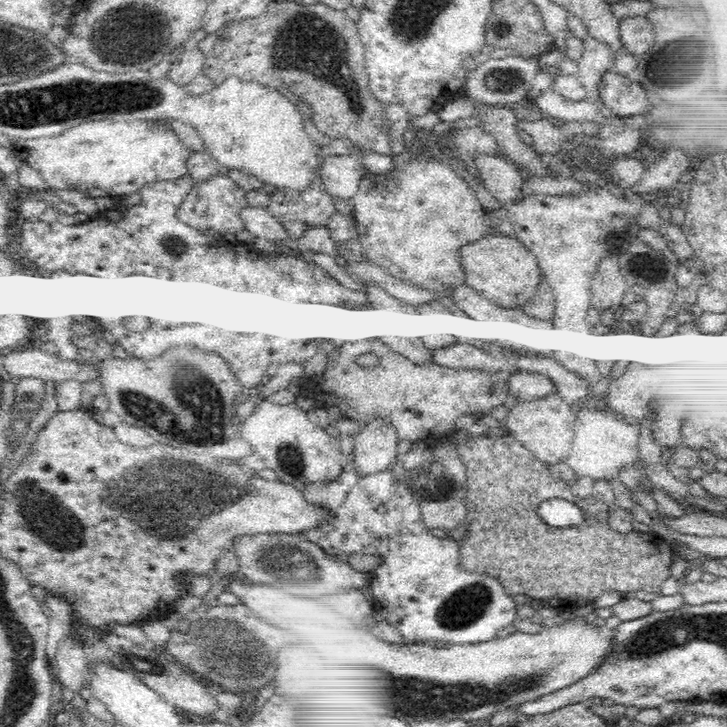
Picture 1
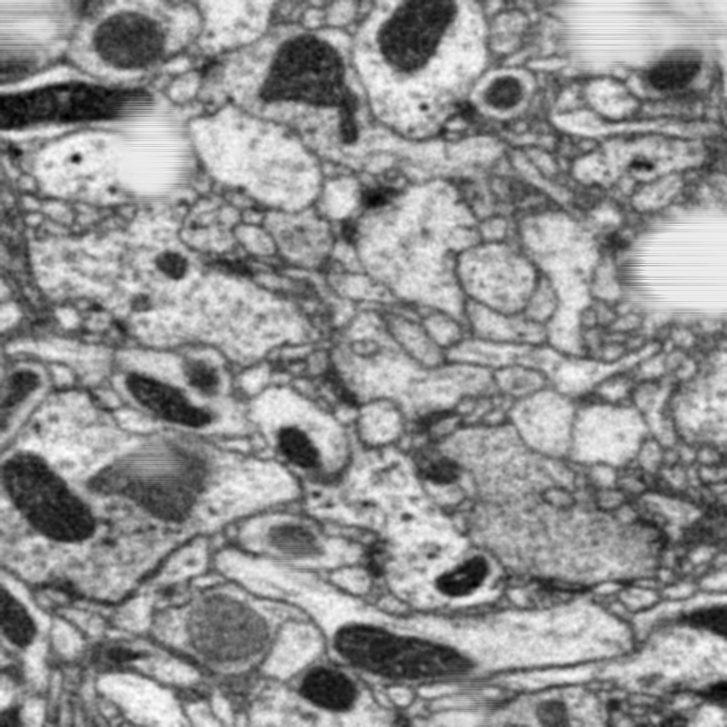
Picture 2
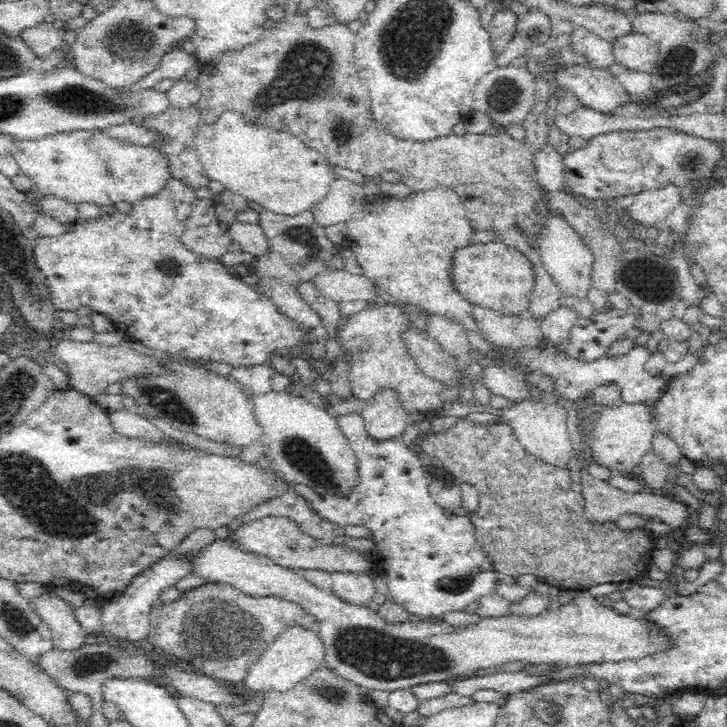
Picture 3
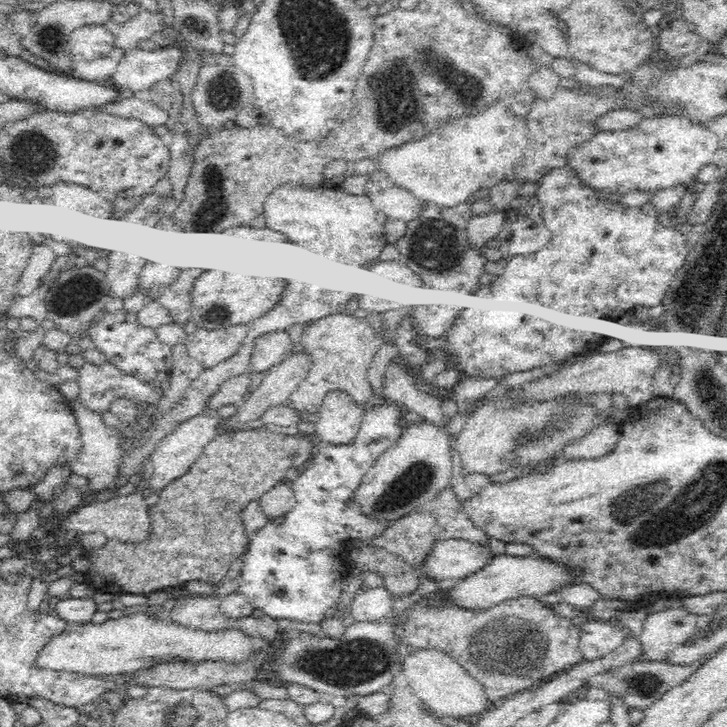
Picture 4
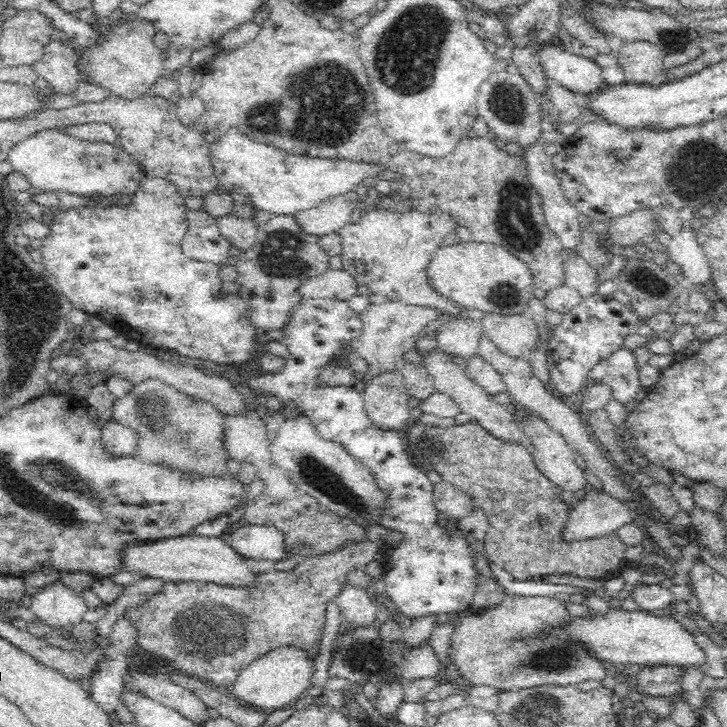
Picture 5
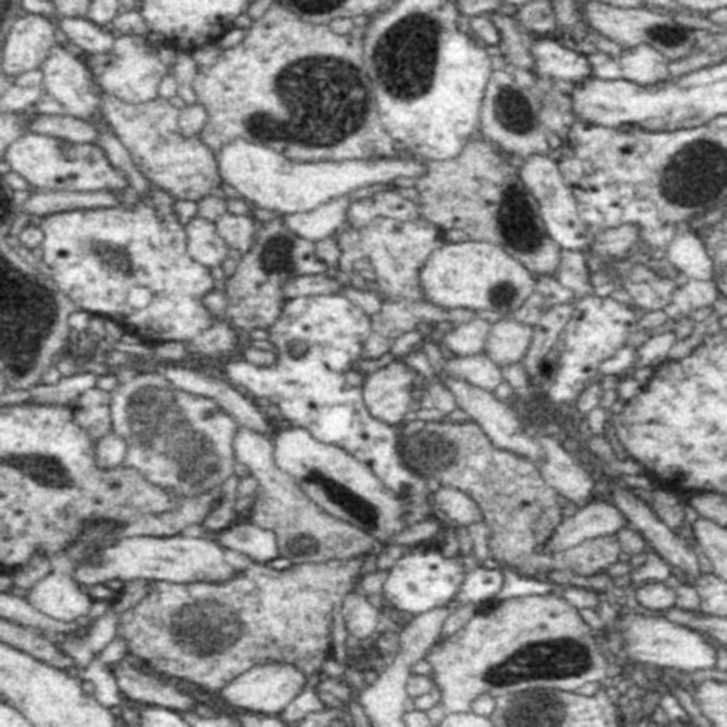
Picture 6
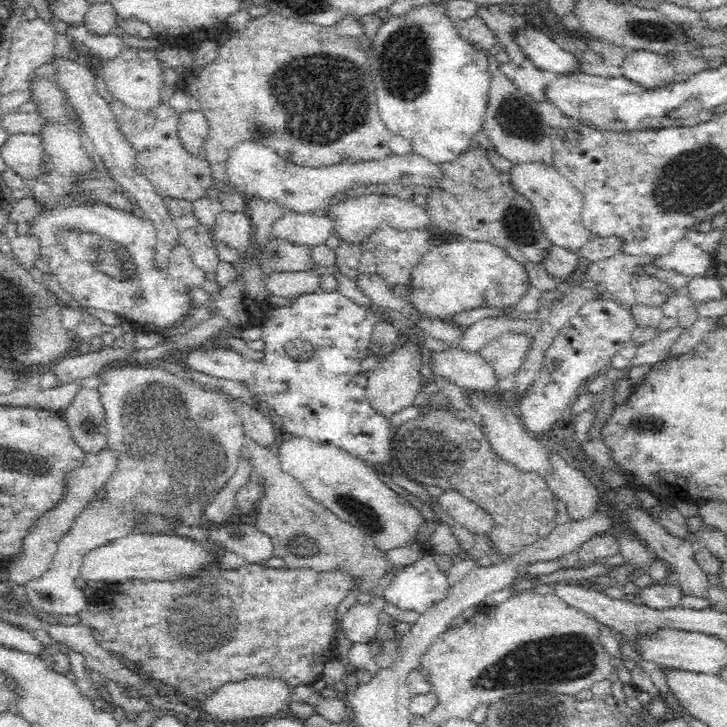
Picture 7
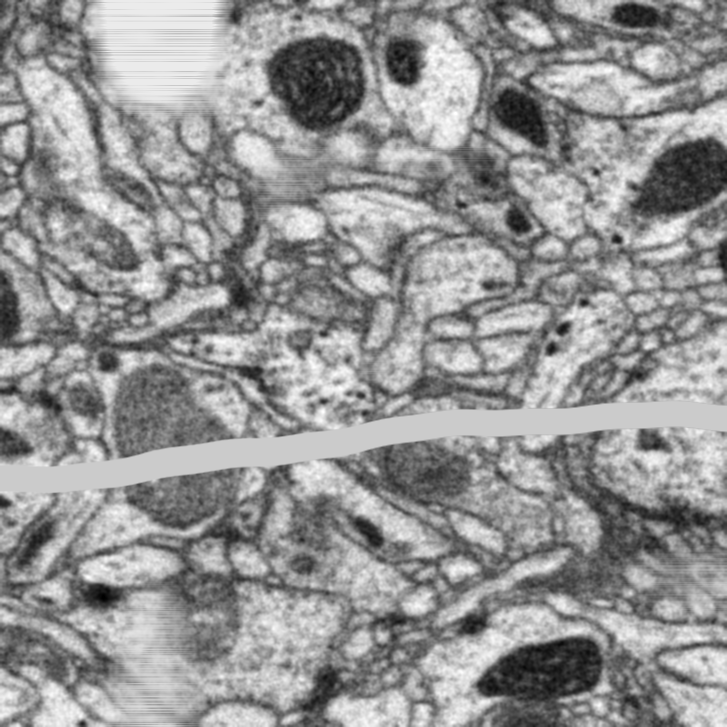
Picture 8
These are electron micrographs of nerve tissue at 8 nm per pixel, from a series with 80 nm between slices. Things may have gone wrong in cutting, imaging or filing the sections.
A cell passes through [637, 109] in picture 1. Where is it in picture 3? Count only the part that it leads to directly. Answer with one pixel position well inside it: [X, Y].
[599, 90]

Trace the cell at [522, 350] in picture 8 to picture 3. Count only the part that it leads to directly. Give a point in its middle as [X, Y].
[526, 331]

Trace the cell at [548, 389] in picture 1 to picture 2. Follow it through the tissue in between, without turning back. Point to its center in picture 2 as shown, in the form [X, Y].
[518, 381]

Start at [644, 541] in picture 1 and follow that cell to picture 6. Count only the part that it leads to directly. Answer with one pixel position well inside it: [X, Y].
[523, 511]

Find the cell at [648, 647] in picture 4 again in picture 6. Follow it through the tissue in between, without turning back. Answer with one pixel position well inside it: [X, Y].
[57, 596]

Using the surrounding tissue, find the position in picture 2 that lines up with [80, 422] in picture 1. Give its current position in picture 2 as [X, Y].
[81, 402]

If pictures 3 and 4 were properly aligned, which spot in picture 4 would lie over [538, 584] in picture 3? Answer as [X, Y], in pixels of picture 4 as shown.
[187, 590]

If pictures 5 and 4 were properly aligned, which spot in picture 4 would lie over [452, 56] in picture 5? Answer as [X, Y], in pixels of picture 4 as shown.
[275, 50]

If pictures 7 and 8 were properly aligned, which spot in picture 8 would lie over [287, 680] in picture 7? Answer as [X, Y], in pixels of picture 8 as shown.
[288, 698]

